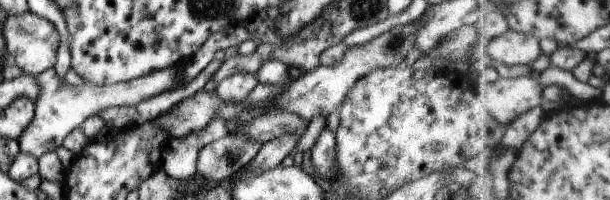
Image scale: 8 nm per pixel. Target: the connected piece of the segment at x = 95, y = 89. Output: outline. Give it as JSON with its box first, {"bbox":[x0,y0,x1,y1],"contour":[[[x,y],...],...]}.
{"bbox":[17,67,183,160],"contour":[[[171,67],[154,71],[147,76],[130,80],[129,82],[120,82],[114,85],[80,85],[72,86],[68,82],[62,82],[56,78],[53,68],[46,70],[34,77],[40,86],[40,94],[34,102],[34,116],[32,121],[20,132],[18,136],[17,146],[19,152],[28,154],[36,160],[44,154],[44,152],[52,152],[62,145],[62,141],[74,128],[82,125],[82,122],[88,116],[95,116],[98,112],[102,112],[104,108],[113,108],[114,106],[130,106],[136,102],[142,102],[146,98],[158,96],[162,92],[174,90],[174,88],[182,86],[182,84],[174,84],[176,78],[180,78],[183,67]]]}

